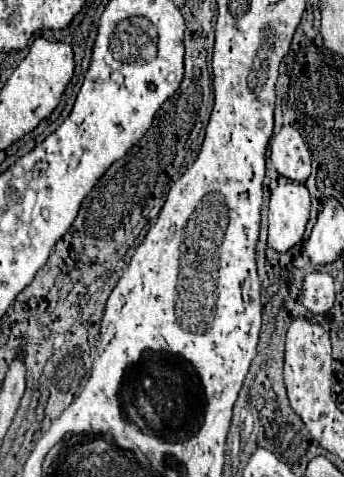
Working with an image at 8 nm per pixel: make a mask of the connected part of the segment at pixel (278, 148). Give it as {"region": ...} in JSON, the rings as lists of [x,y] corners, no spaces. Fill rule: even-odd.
{"region":[[[284,125],[270,143],[270,159],[276,171],[290,181],[304,183],[310,177],[312,155],[296,127]]]}

